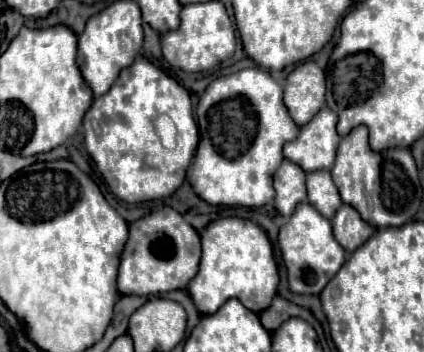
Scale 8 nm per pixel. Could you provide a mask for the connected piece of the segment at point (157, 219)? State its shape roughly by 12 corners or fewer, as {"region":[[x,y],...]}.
{"region":[[161,207],[129,225],[121,295],[185,289],[197,231]]}

